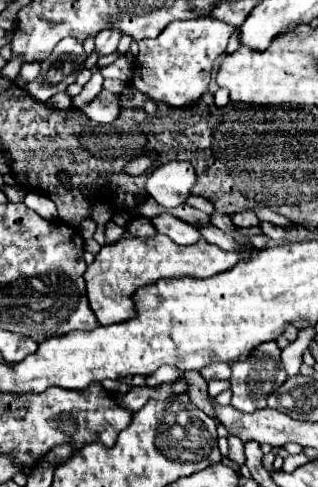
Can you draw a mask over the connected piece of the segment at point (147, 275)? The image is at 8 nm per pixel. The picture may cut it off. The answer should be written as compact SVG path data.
M166 235L154 237L124 237L114 245L104 245L96 255L94 263L86 269L84 279L88 285L88 301L92 311L96 313L98 325L124 323L126 319L134 319L136 305L134 293L150 283L156 283L160 277L170 275L194 275L194 277L212 277L224 273L238 265L240 261L248 261L248 253L252 251L250 241L238 241L236 251L222 251L218 245L208 243L206 239L198 239L192 245L176 245Z

